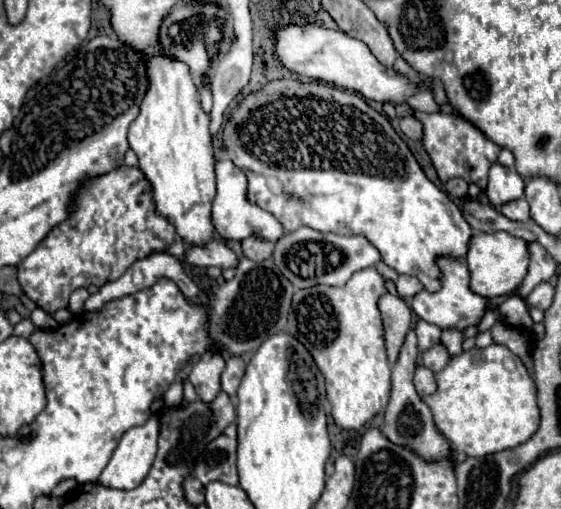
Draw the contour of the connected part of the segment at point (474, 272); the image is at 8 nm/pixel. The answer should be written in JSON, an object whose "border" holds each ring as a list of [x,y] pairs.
{"border":[[[506,231],[478,233],[478,235],[472,235],[470,239],[466,263],[470,269],[470,289],[474,293],[488,299],[504,297],[514,293],[524,281],[524,275],[528,273],[528,263],[530,263],[528,243],[524,239],[508,235]]]}

